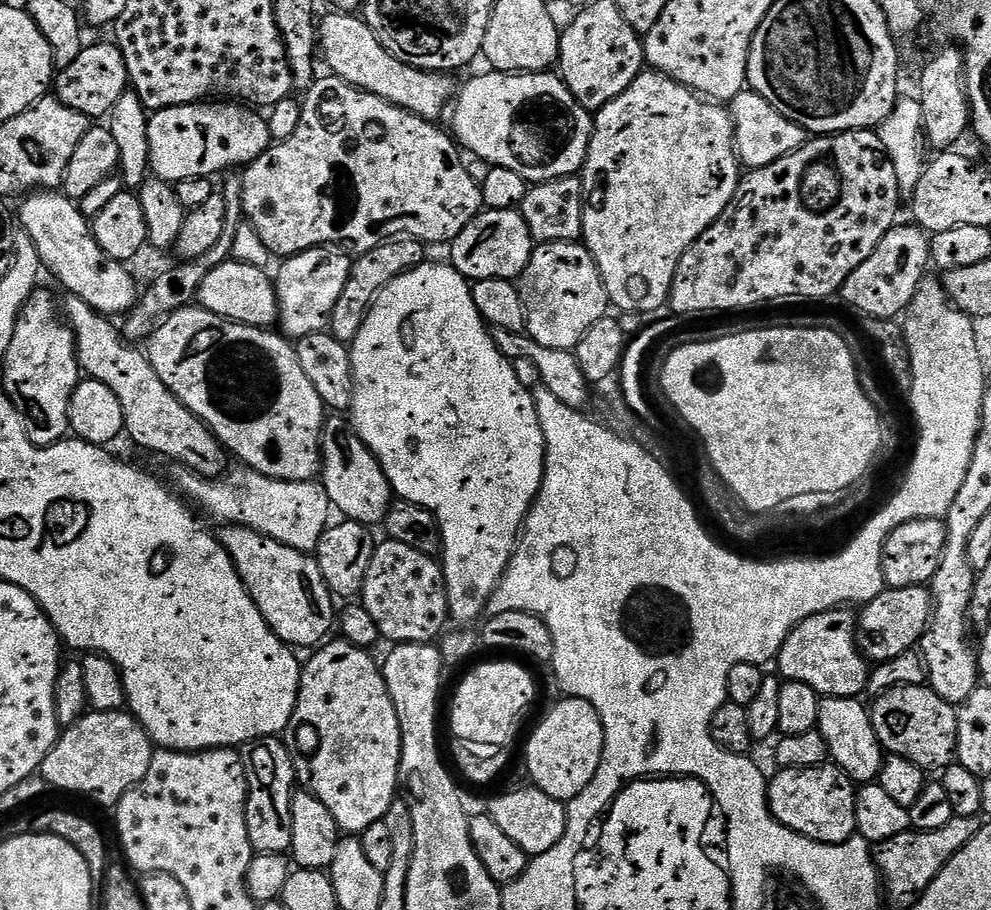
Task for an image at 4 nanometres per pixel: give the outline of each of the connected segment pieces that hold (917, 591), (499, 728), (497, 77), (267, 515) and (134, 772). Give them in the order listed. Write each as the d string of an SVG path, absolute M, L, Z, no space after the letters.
M885 587L878 598L863 605L858 612L858 639L860 651L869 661L879 662L898 658L898 654L913 651L924 636L928 624L932 621L934 597L927 587L909 588Z
M500 660L497 664L480 664L456 688L456 697L452 700L452 736L466 742L487 742L490 746L505 746L511 736L520 732L520 723L536 696L536 684L532 676L520 664L511 664Z
M488 70L485 73L485 76L474 77L455 97L452 124L459 143L465 149L468 147L475 159L485 160L489 166L514 170L529 182L577 175L588 156L594 116L570 94L559 75L548 70L521 73Z
M180 466L175 469L176 484L185 497L193 496L198 503L217 512L231 525L243 524L245 528L252 528L294 550L315 553L324 529L330 524L330 505L323 483L316 480L275 480L247 466L234 468L219 478L209 478Z
M127 710L119 712L89 711L78 722L63 729L56 745L46 754L40 764L39 775L53 789L61 788L64 792L81 792L84 796L93 796L100 804L115 806L142 778L146 778L146 770L150 770L154 745L148 732L140 725L140 721Z

